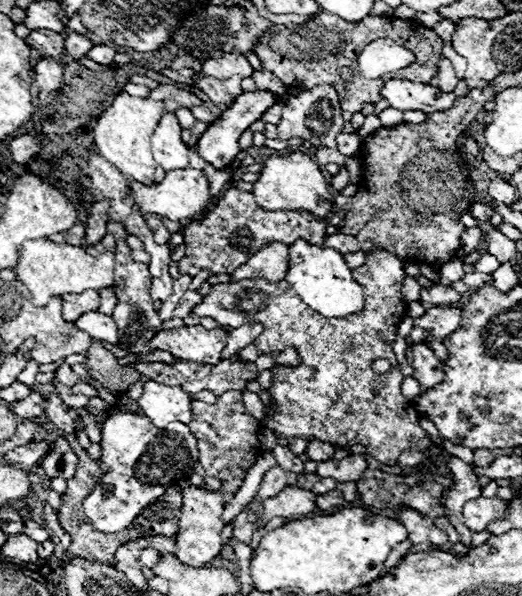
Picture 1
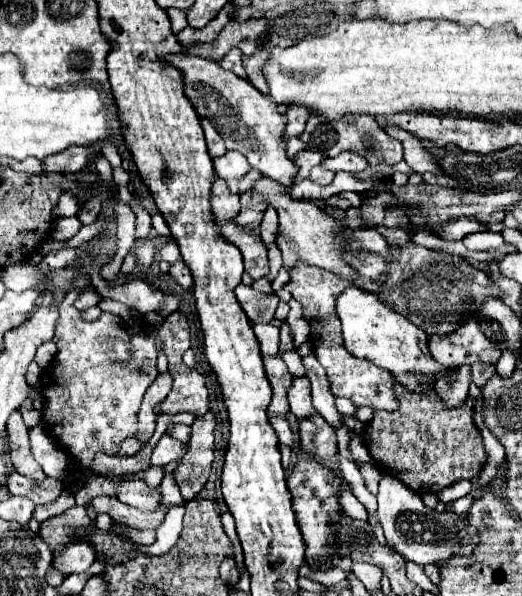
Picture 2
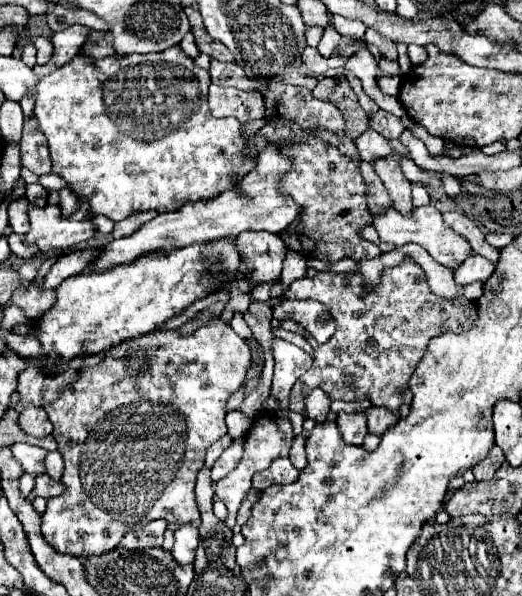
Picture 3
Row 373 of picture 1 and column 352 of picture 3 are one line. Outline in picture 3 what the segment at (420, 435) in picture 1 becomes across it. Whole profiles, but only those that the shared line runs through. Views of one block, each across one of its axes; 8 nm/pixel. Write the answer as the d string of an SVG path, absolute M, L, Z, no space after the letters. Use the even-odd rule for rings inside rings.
M406 256L406 258L400 262L400 266L384 270L384 272L382 272L382 280L380 280L380 284L376 286L376 290L372 290L372 292L368 292L368 294L362 294L362 278L360 278L358 272L340 272L340 274L318 272L314 278L294 280L294 282L290 284L290 288L284 292L284 296L286 296L286 300L318 300L318 302L322 302L322 304L328 308L328 312L332 314L332 318L334 318L334 322L336 322L336 332L334 332L334 336L332 336L326 344L320 344L320 346L314 350L314 364L312 364L312 368L310 368L306 374L302 374L302 376L298 378L298 382L294 384L294 388L292 388L292 392L290 392L288 408L294 410L294 412L300 412L300 414L304 414L304 396L308 396L308 392L314 390L314 388L322 388L332 400L350 402L350 400L358 400L358 398L370 398L374 406L384 406L384 408L388 408L390 412L398 412L402 404L410 404L410 402L412 402L412 392L408 390L408 380L410 380L410 376L414 374L414 370L416 370L420 358L426 354L426 350L428 350L428 340L434 338L434 336L440 336L440 334L444 334L444 332L450 332L450 330L452 330L452 332L464 332L464 328L470 328L470 324L472 324L474 318L476 318L476 304L474 304L474 300L468 300L468 298L464 298L464 296L462 296L462 298L440 298L440 296L436 296L436 294L428 288L426 274L424 274L422 266L416 264L414 258L410 258L410 256ZM344 374L352 374L352 376L354 376L354 386L346 386L346 384L344 384Z

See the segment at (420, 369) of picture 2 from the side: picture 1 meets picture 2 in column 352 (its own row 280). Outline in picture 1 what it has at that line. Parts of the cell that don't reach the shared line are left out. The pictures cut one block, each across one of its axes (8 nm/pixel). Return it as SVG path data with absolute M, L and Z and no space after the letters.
M294 242L290 246L290 270L286 280L310 308L326 318L344 318L364 308L362 288L352 278L352 270L348 268L344 254L338 250L322 250L320 246L312 246L308 242Z

